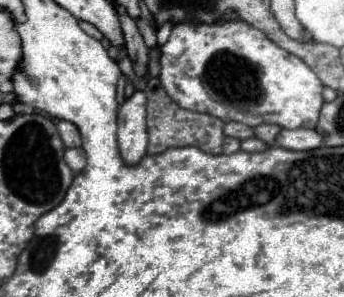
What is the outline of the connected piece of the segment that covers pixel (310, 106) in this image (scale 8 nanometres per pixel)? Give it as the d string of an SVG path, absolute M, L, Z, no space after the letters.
M221 21L215 25L189 25L189 23L175 25L169 41L161 47L159 57L161 61L159 81L163 89L183 109L207 113L211 97L203 87L203 75L211 57L219 57L221 53L225 53L225 57L241 57L241 61L249 61L249 65L253 65L253 69L261 73L261 88L265 89L265 101L269 101L273 109L269 109L267 115L257 117L273 117L273 125L279 125L283 129L317 125L319 111L323 105L321 97L323 83L319 81L319 77L299 57L277 47L259 29L241 21Z

